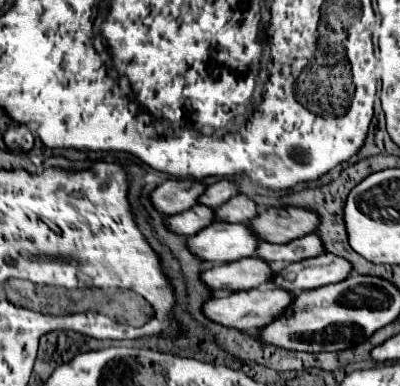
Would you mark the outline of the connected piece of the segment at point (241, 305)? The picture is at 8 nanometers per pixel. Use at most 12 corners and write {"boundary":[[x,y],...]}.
{"boundary":[[281,287],[211,297],[203,311],[225,327],[265,327],[293,303]]}

